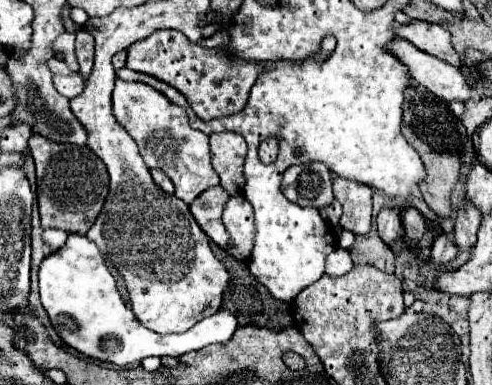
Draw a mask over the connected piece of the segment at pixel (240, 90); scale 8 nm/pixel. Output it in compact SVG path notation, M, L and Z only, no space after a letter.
M157 29L149 37L135 41L127 49L125 67L153 75L177 91L185 95L195 115L203 121L211 121L215 117L235 115L239 113L249 97L251 87L255 85L259 73L265 71L267 61L255 59L239 59L221 47L201 47L189 41L181 31L175 29Z

